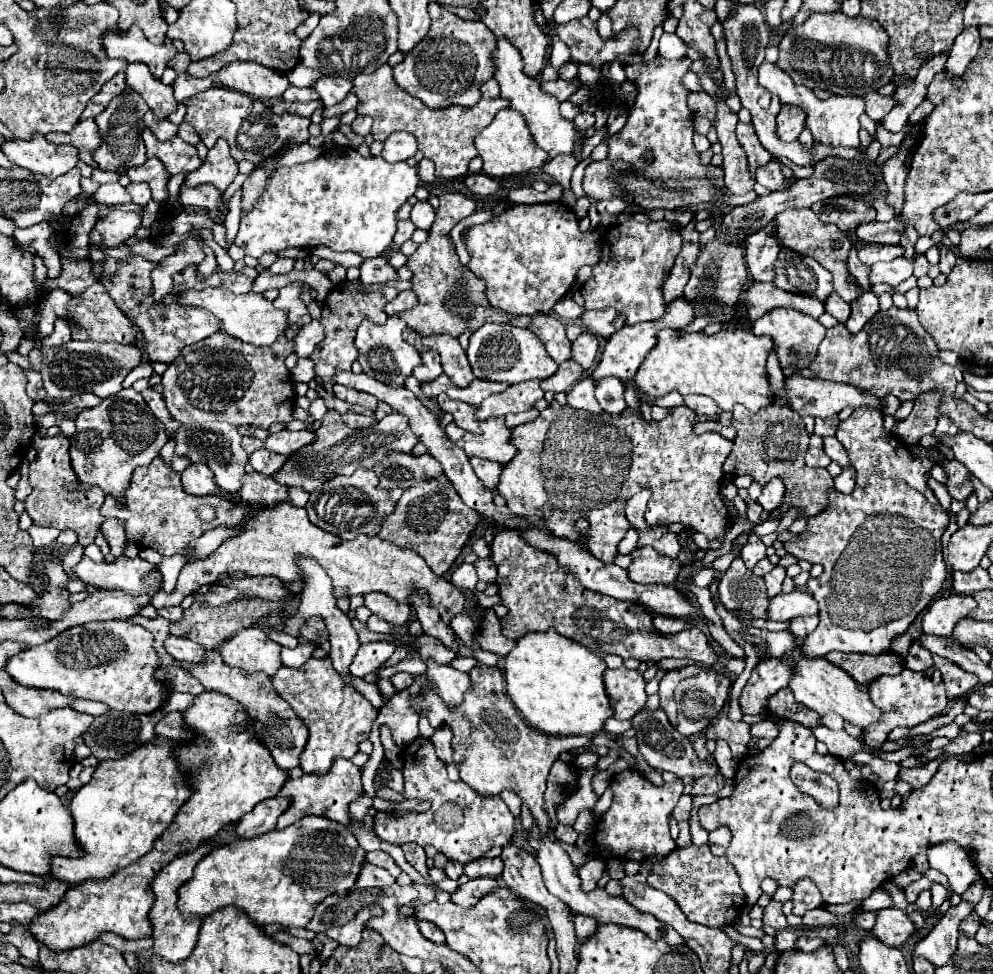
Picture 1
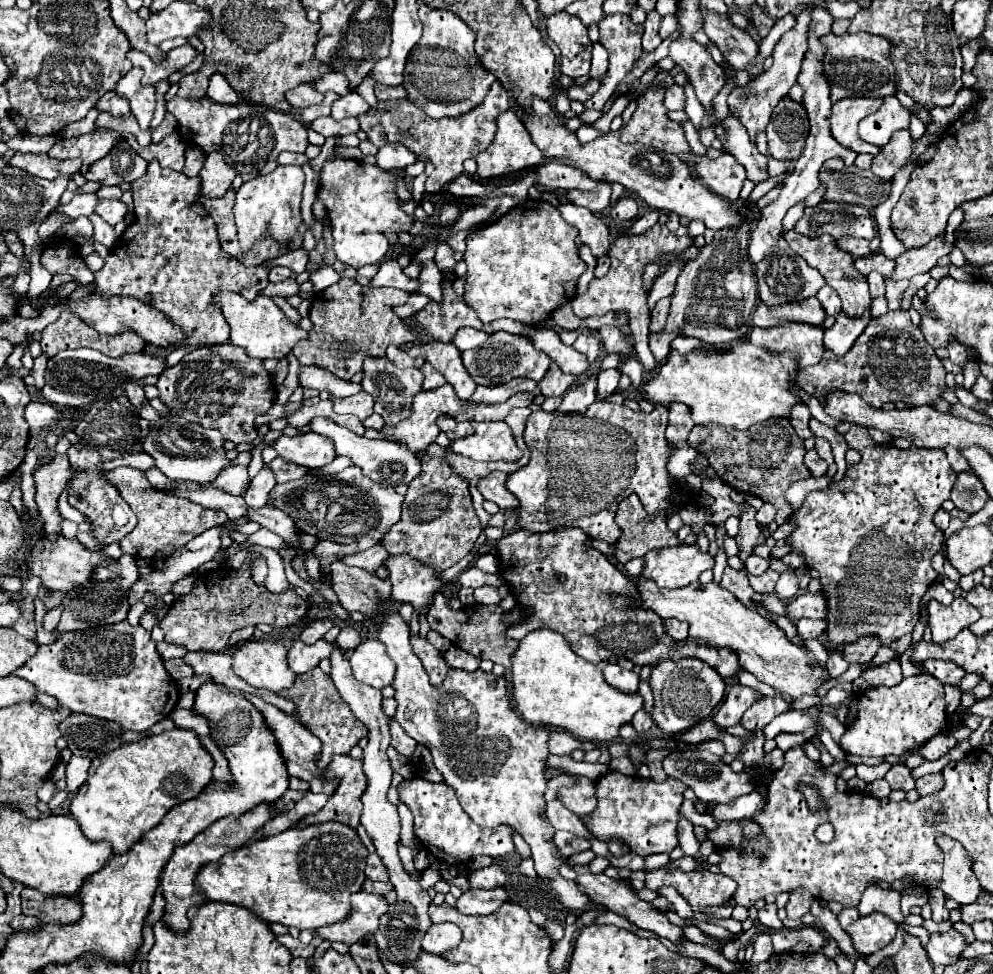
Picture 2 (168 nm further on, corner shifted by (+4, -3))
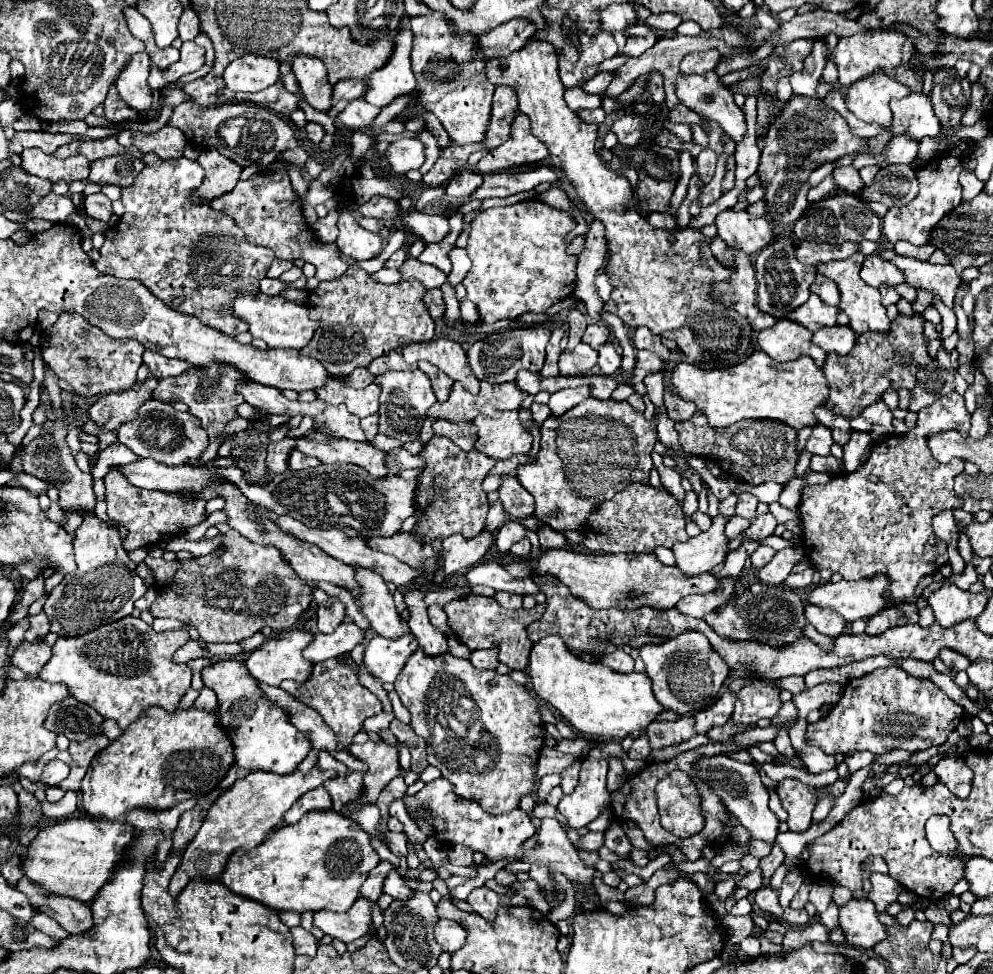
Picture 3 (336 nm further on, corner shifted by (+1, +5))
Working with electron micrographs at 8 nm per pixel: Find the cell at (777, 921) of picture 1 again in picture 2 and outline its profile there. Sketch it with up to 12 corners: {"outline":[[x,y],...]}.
{"outline":[[777,906],[759,910],[759,922],[771,930],[781,930]]}

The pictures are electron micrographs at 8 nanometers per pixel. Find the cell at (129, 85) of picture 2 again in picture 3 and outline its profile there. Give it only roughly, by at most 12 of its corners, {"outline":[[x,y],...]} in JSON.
{"outline":[[132,56],[116,80],[120,98],[136,112],[152,106],[146,82],[150,58]]}

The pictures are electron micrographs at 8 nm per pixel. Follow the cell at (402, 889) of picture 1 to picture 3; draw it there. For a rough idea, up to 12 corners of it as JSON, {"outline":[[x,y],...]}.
{"outline":[[358,898],[352,910],[314,912],[314,926],[342,942],[370,930],[376,902]]}

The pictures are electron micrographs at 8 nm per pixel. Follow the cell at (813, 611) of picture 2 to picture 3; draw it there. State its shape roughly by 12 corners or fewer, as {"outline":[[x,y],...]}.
{"outline":[[888,576],[820,584],[808,604],[846,622],[884,608]]}

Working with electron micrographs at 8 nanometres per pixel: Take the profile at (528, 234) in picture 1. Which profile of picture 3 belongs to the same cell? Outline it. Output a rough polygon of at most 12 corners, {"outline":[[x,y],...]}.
{"outline":[[532,198],[470,226],[482,322],[572,294],[570,212]]}

